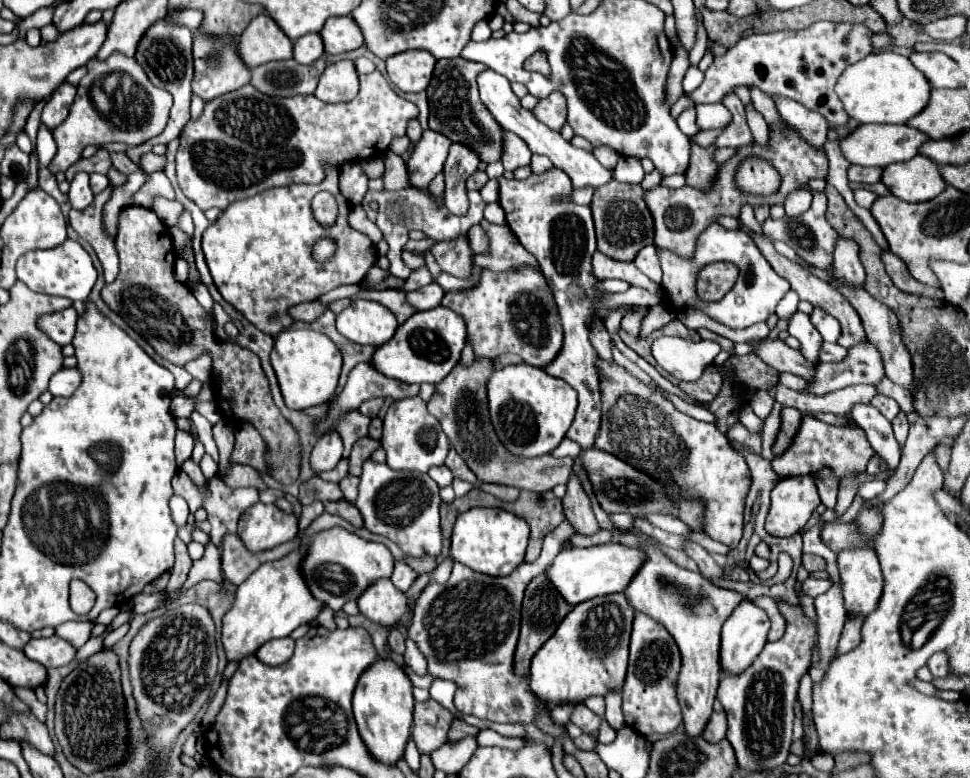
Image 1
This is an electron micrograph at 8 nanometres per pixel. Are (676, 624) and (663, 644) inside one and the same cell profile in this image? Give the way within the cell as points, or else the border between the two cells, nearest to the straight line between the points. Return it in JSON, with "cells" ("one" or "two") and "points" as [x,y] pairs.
{"cells":"two","points":[[637,612],[645,613],[658,621],[658,623],[661,623],[674,638],[681,655],[681,669],[677,676],[677,682]]}

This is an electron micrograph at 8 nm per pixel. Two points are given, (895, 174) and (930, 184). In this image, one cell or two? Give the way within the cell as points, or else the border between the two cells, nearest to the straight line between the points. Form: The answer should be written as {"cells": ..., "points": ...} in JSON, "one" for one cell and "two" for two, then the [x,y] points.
{"cells":"one","points":[[929,183]]}

